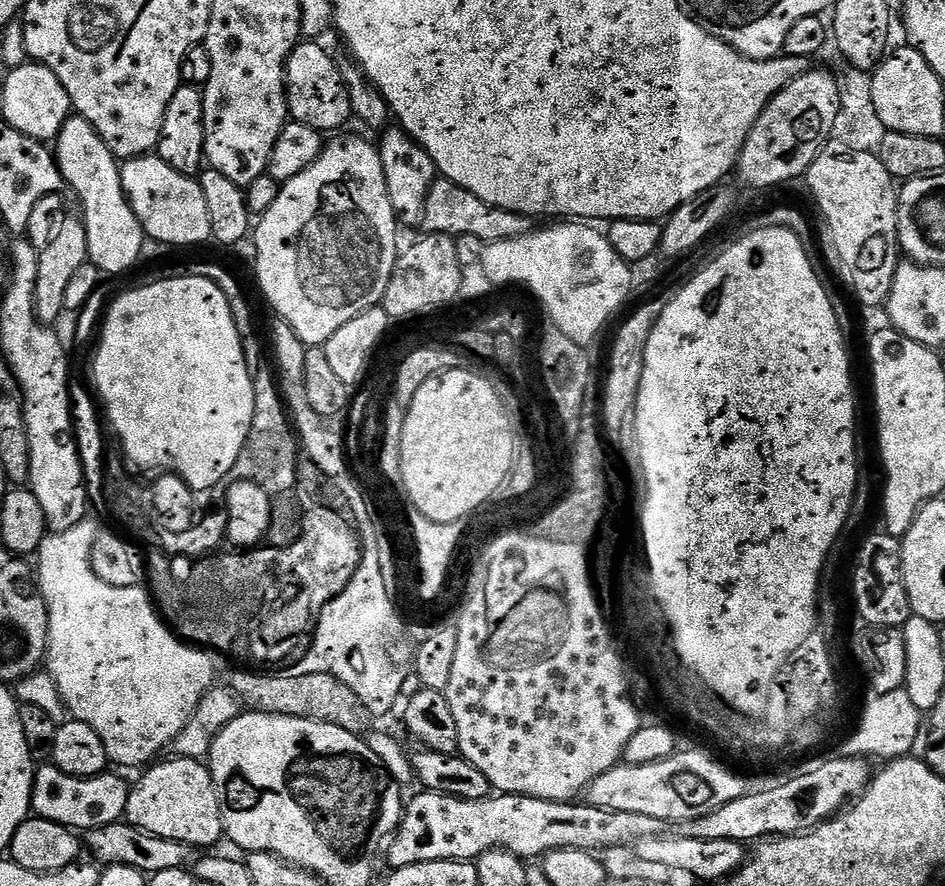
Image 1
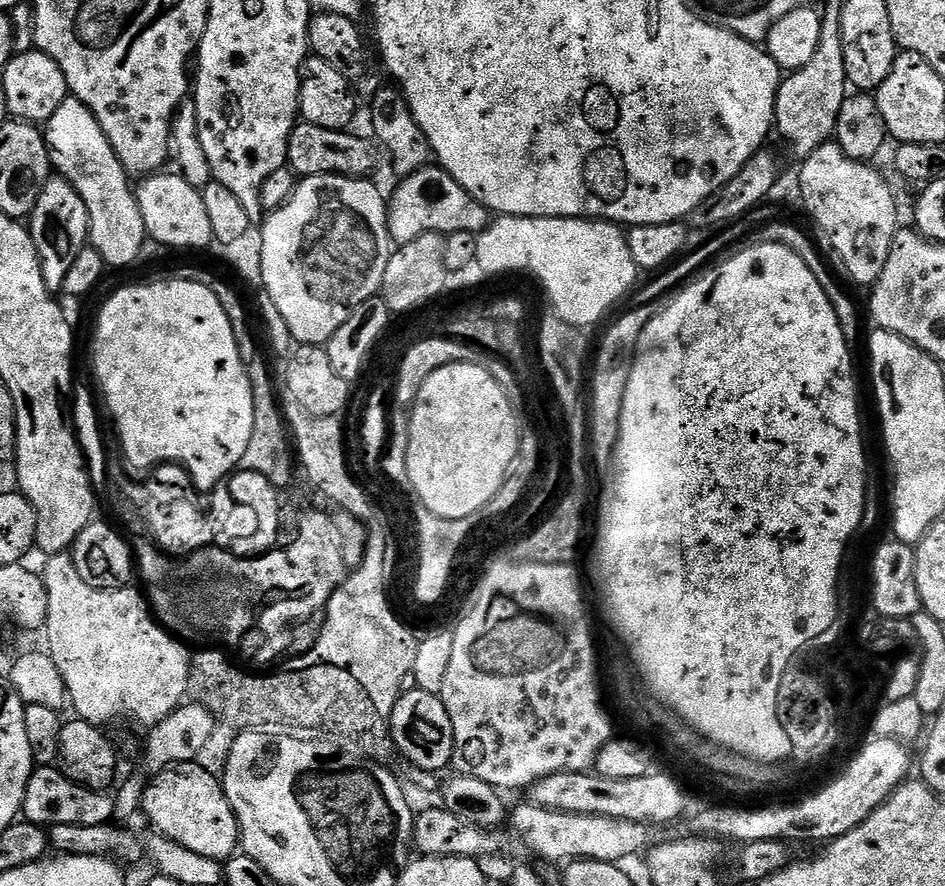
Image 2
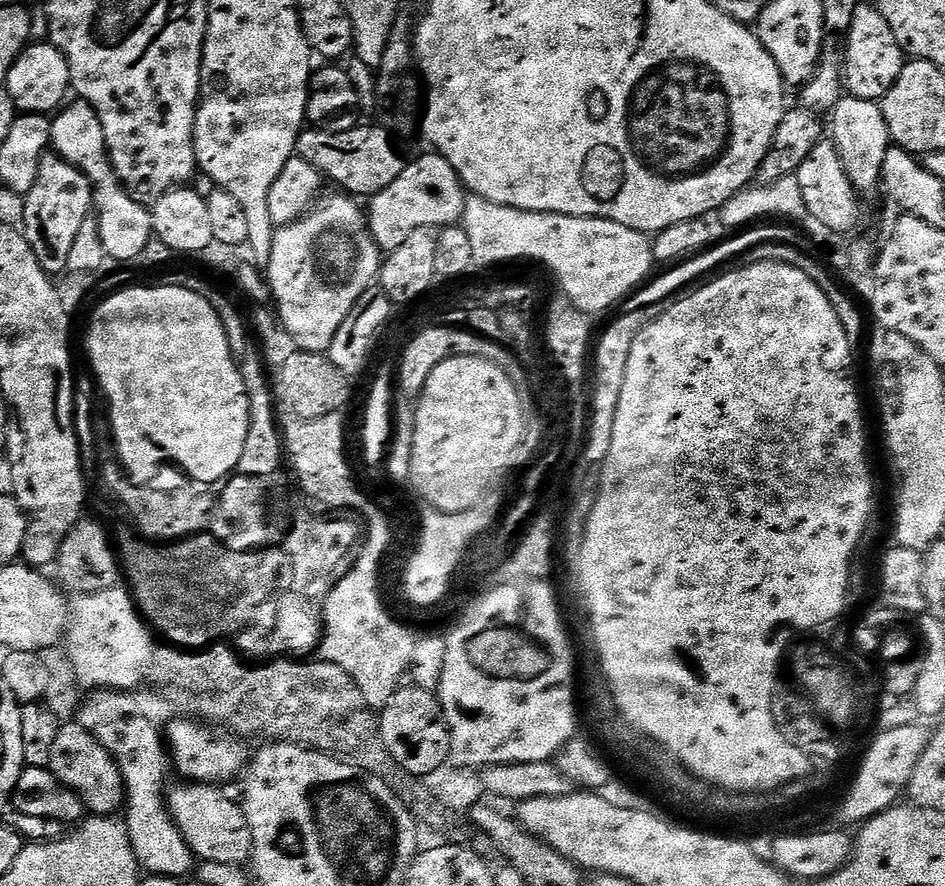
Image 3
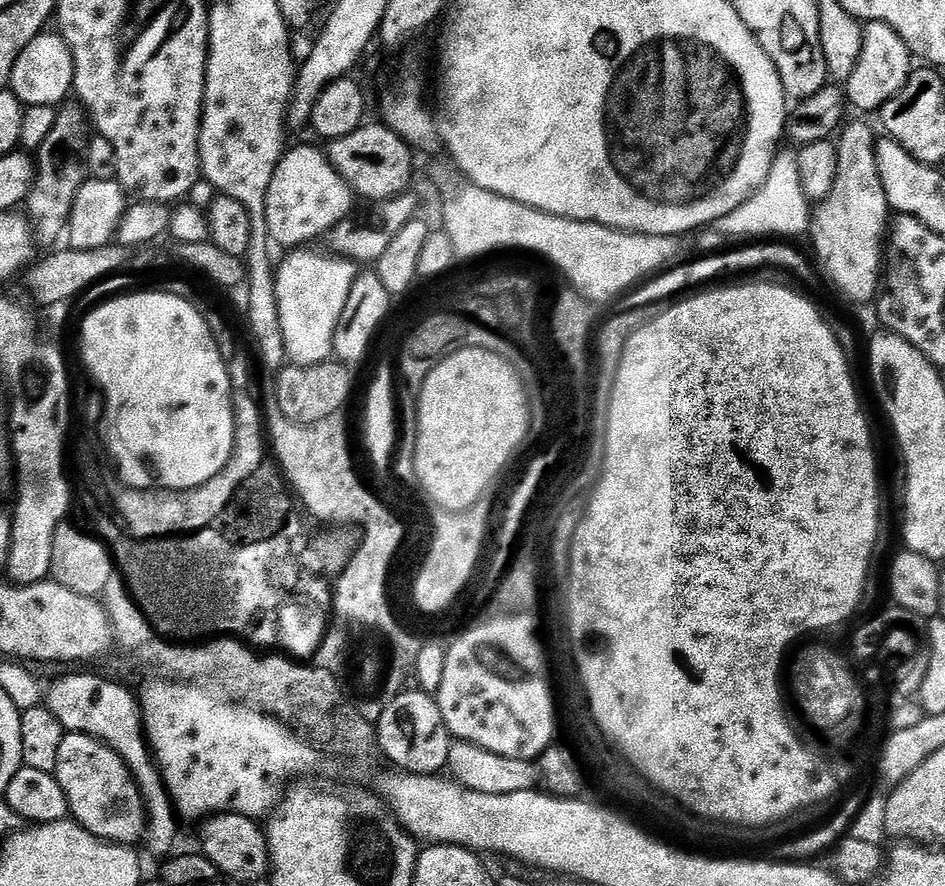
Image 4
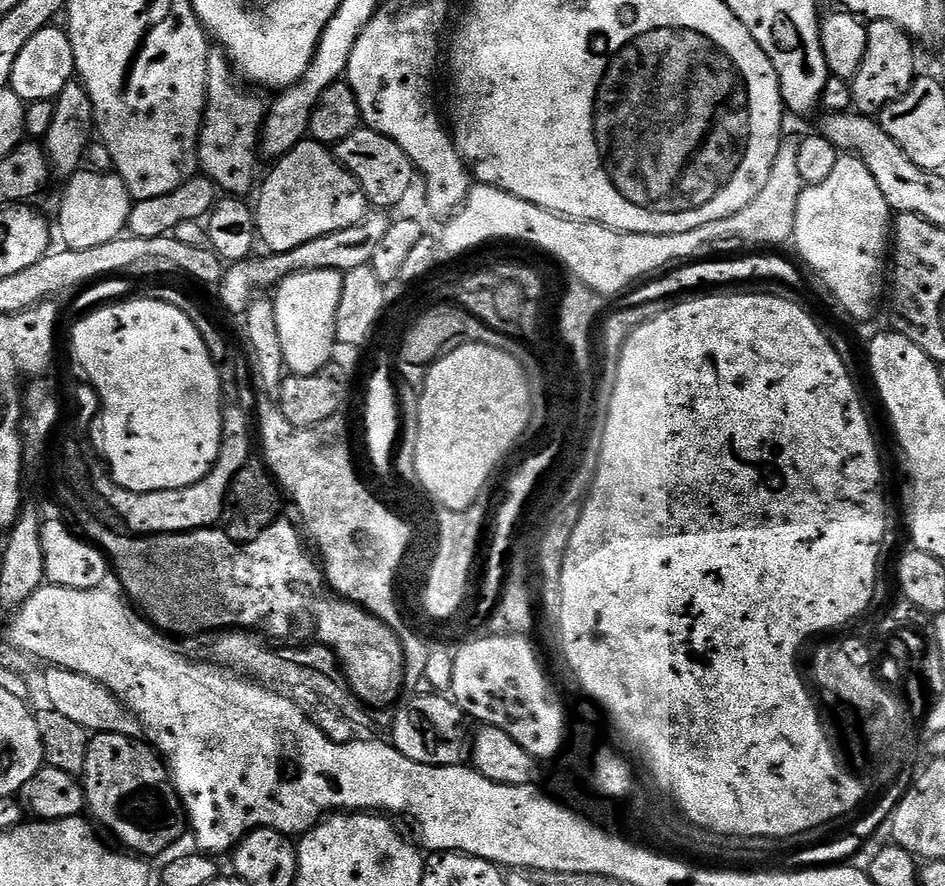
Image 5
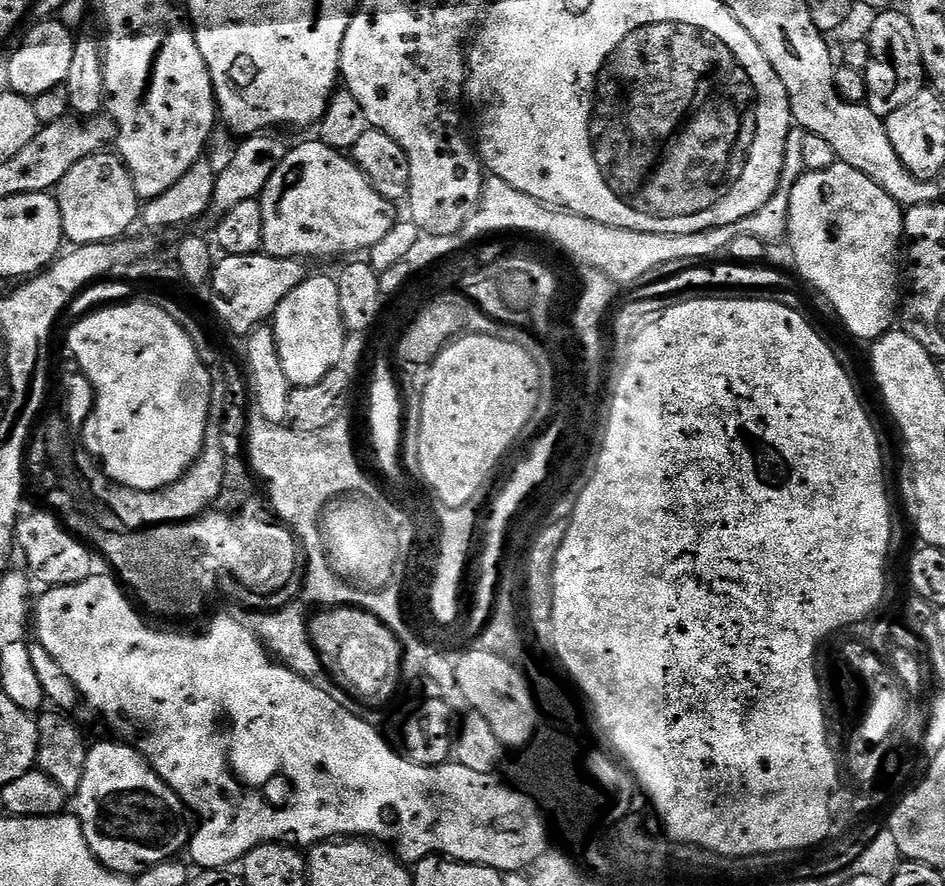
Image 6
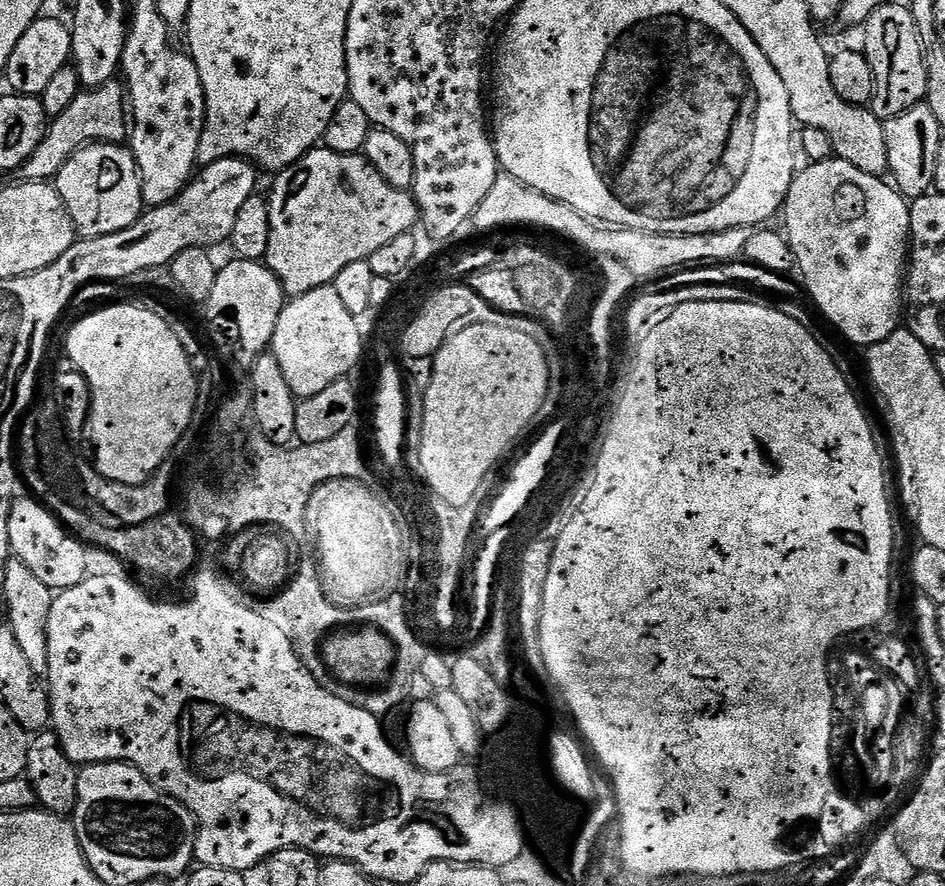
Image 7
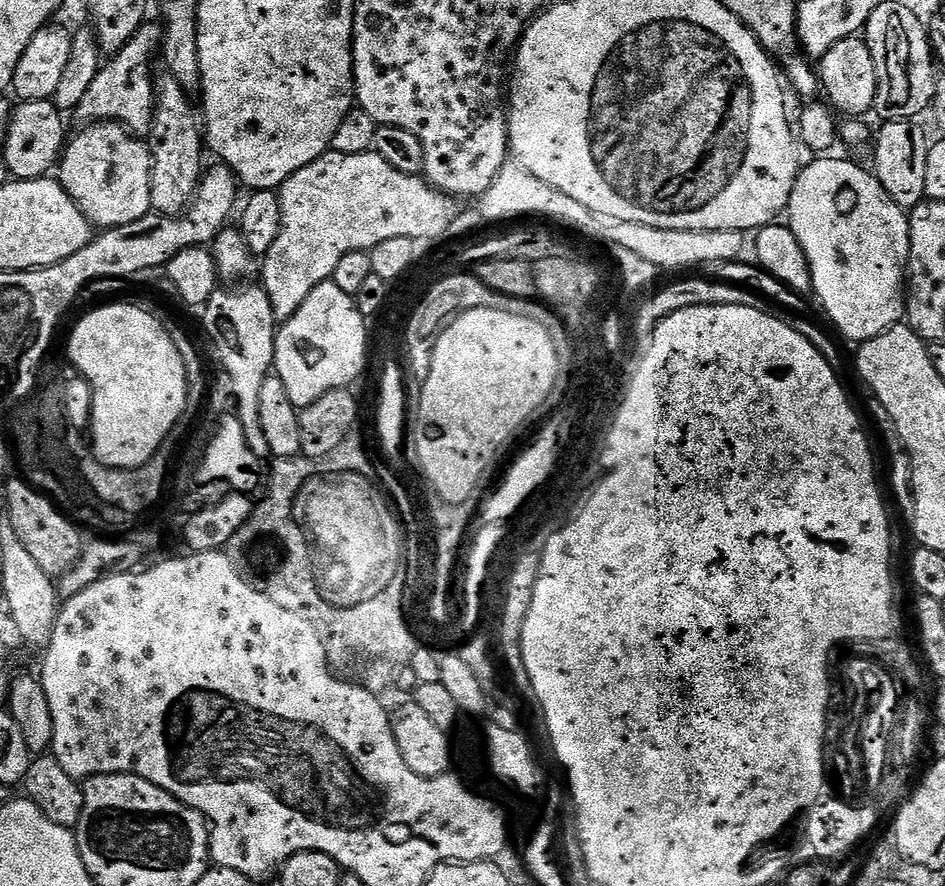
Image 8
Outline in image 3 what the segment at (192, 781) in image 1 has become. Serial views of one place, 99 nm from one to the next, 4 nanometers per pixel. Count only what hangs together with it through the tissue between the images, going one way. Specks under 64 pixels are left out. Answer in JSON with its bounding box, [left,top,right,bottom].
[167,782,252,865]

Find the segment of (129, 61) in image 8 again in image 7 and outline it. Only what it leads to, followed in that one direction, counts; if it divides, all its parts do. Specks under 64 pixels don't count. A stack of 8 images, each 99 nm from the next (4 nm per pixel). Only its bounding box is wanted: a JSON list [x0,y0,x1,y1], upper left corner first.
[18,79,130,182]

